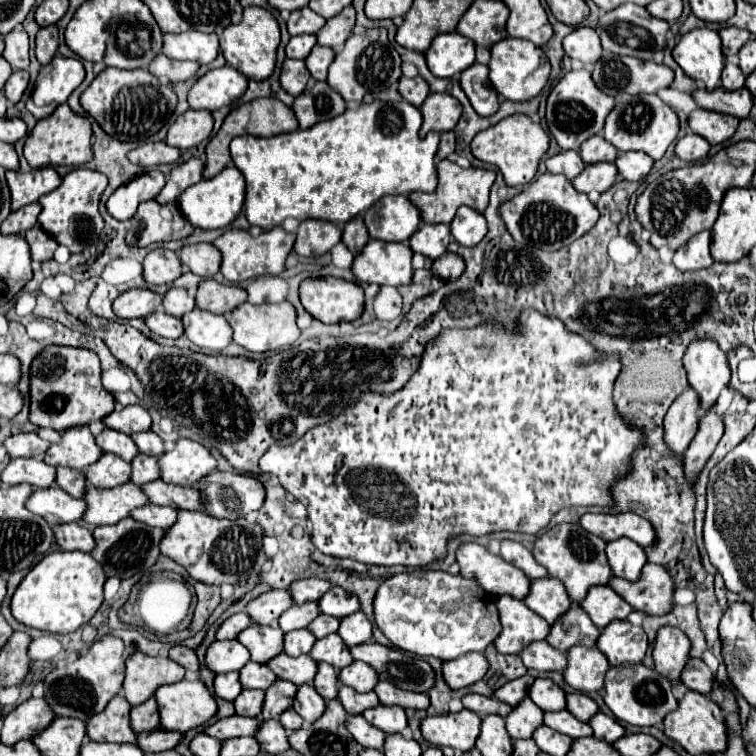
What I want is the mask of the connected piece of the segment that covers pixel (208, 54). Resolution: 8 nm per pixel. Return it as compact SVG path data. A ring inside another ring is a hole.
M202 32L164 34L162 52L172 60L194 60L210 64L218 56L218 36Z

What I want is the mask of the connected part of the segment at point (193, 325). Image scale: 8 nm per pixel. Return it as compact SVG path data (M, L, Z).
M194 308L182 318L184 334L200 348L222 352L232 342L232 328L224 316Z

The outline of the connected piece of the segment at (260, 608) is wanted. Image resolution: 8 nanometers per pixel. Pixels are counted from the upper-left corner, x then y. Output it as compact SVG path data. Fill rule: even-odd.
M270 590L256 600L252 600L246 612L252 616L256 624L276 624L282 612L286 612L294 604L288 590Z

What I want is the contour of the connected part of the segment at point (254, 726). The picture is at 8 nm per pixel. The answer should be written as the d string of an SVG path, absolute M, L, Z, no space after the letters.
M230 716L224 720L214 722L212 726L206 728L206 734L218 738L218 740L230 740L236 736L254 736L260 728L262 720L258 718L244 718L244 716Z

